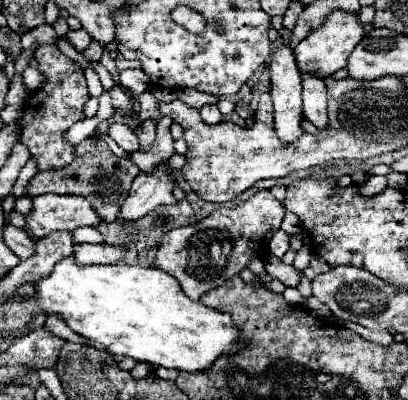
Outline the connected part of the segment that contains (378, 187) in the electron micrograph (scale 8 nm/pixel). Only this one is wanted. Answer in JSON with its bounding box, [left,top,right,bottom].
[358,175,388,196]

